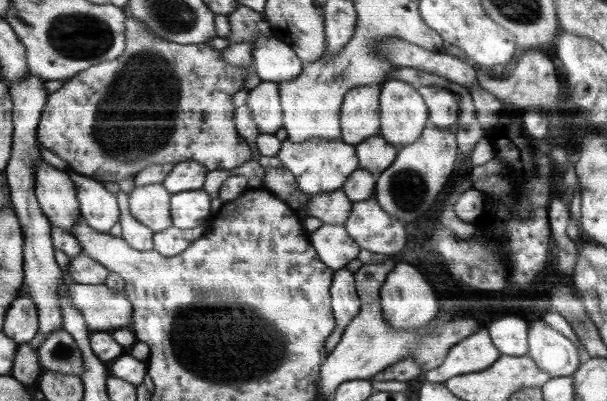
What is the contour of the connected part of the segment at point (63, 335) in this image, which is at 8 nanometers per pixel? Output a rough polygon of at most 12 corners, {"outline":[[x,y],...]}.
{"outline":[[64,328],[37,351],[42,368],[82,378],[80,348]]}

